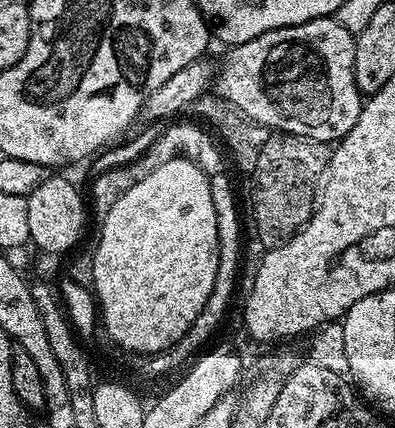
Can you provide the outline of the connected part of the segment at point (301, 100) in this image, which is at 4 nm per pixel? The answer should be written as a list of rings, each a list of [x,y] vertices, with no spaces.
[[[332,16],[258,34],[258,38],[229,47],[227,52],[228,57],[218,68],[214,80],[215,95],[234,105],[254,122],[277,132],[309,136],[325,142],[339,142],[352,129],[354,122],[358,122],[362,93],[354,82],[356,42],[352,33],[347,32]]]

